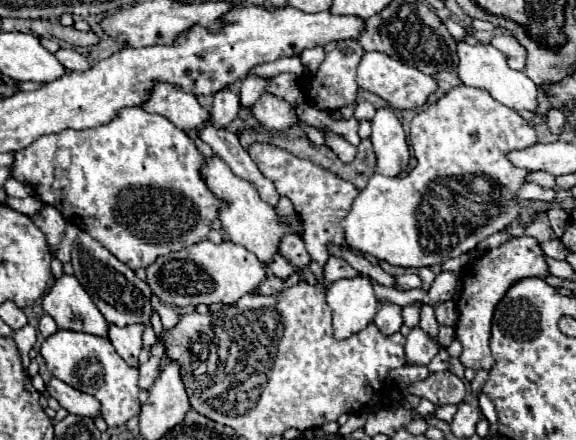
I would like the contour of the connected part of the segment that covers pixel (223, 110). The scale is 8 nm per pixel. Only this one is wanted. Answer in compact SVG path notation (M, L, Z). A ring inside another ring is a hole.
M220 90L214 94L214 106L212 106L212 126L214 128L226 128L238 114L240 98L232 94L232 90Z

